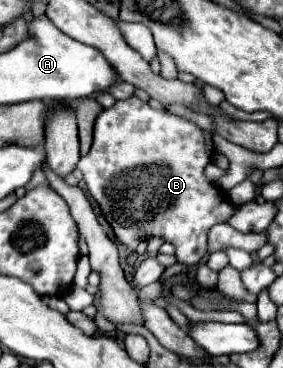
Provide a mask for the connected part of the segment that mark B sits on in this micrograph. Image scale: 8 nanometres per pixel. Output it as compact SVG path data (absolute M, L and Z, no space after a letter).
M127 98L119 100L113 108L107 108L99 114L95 122L93 146L89 154L79 160L77 168L83 172L87 190L97 200L101 212L107 216L111 228L115 230L115 236L129 250L135 250L143 238L163 236L177 248L177 260L181 264L199 264L207 250L207 234L211 226L227 222L235 210L233 204L227 200L227 196L205 180L203 170L209 162L211 156L207 154L205 138L197 124L181 116L175 116L169 110L155 110L139 98Z

